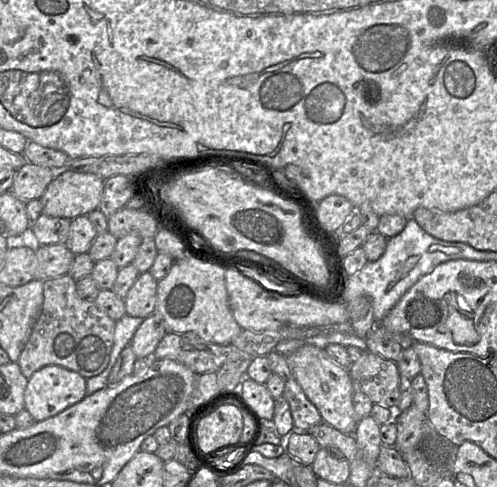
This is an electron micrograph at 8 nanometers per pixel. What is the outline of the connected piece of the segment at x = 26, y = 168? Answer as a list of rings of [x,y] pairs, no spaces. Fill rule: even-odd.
[[[27,162],[16,171],[9,191],[25,204],[40,199],[55,177],[56,171],[57,169]]]

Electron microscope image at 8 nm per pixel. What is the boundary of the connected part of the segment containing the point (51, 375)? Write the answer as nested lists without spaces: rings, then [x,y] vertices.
[[[44,366],[28,379],[25,409],[36,422],[53,417],[86,397],[86,381],[62,366]]]

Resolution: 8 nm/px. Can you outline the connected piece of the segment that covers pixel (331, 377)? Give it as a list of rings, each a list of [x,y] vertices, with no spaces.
[[[305,344],[286,356],[293,376],[301,386],[307,398],[316,406],[322,422],[329,424],[346,435],[354,435],[358,425],[353,395],[355,389],[348,369],[336,364],[321,348],[314,344]]]

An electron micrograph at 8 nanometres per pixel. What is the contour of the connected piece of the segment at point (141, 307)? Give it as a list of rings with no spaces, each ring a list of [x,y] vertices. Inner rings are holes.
[[[140,273],[125,299],[126,314],[147,318],[155,312],[158,281],[149,273]]]

